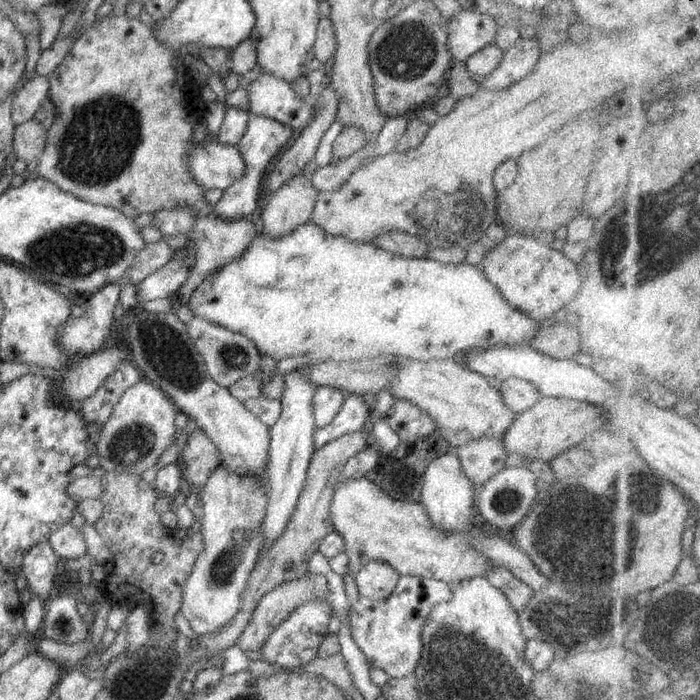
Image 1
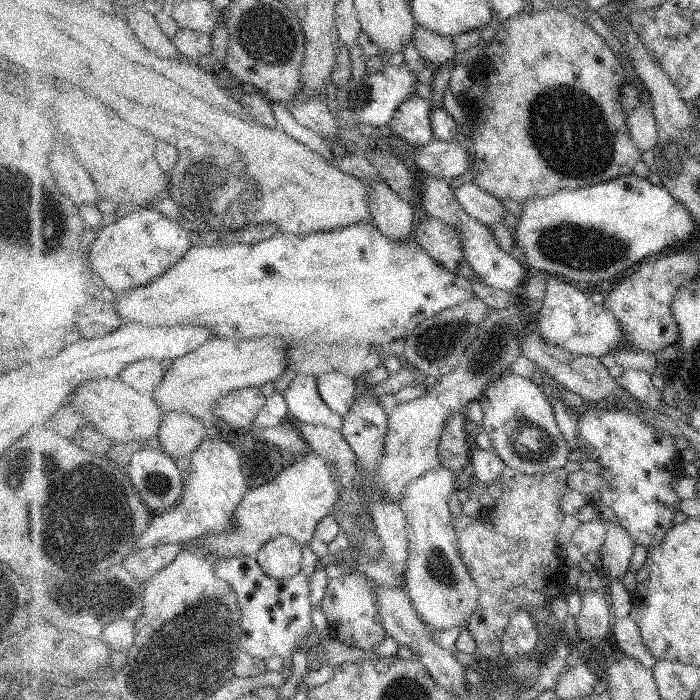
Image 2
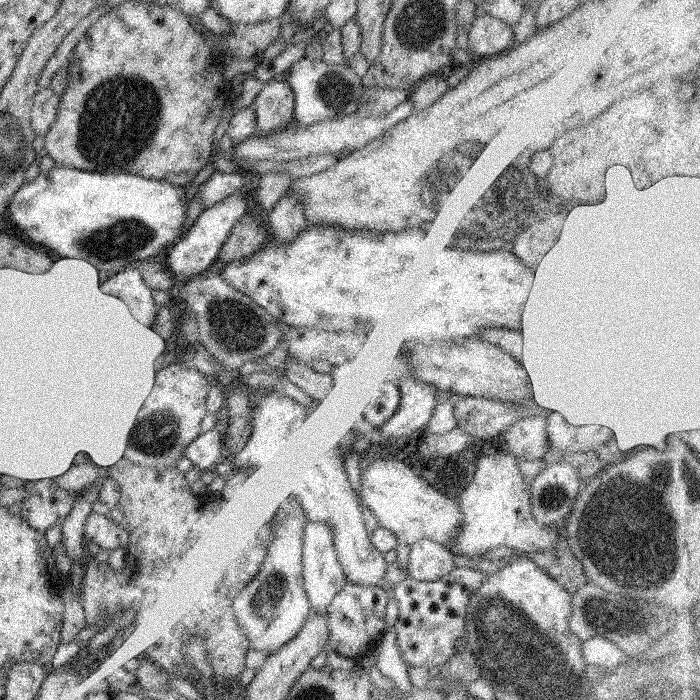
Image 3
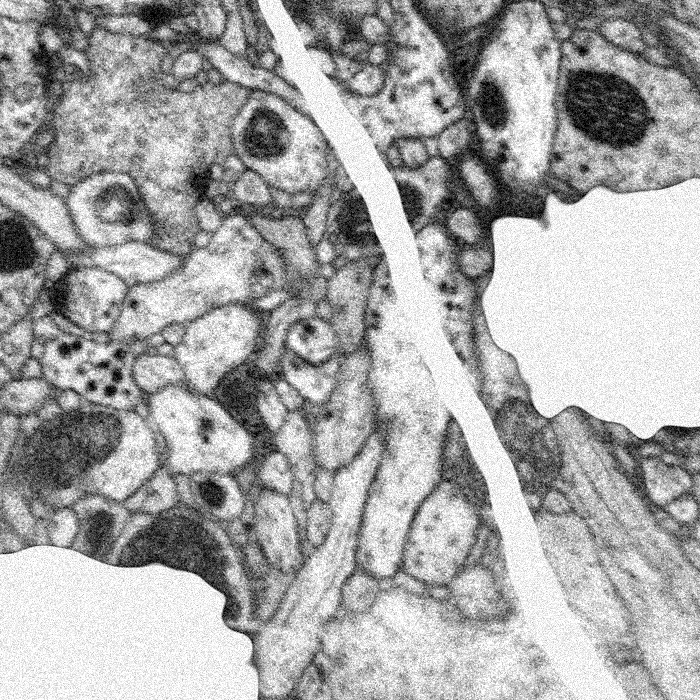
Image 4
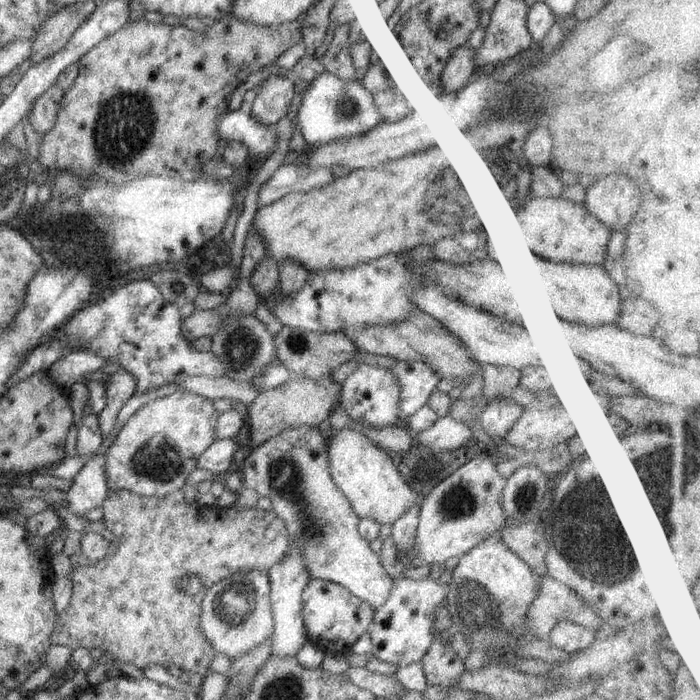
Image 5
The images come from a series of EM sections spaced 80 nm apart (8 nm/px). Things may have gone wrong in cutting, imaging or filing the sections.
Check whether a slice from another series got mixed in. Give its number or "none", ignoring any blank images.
none

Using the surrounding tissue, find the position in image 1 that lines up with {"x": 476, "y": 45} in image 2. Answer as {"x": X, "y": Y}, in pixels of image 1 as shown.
{"x": 197, "y": 54}

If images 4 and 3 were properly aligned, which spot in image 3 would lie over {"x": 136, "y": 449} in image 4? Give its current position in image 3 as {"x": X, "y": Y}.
{"x": 510, "y": 577}

